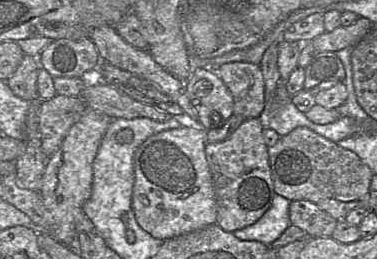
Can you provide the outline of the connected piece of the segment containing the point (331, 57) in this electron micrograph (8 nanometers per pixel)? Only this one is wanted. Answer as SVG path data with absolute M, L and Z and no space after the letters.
M335 52L318 53L304 70L304 89L314 94L323 88L343 83L346 77L344 65Z

